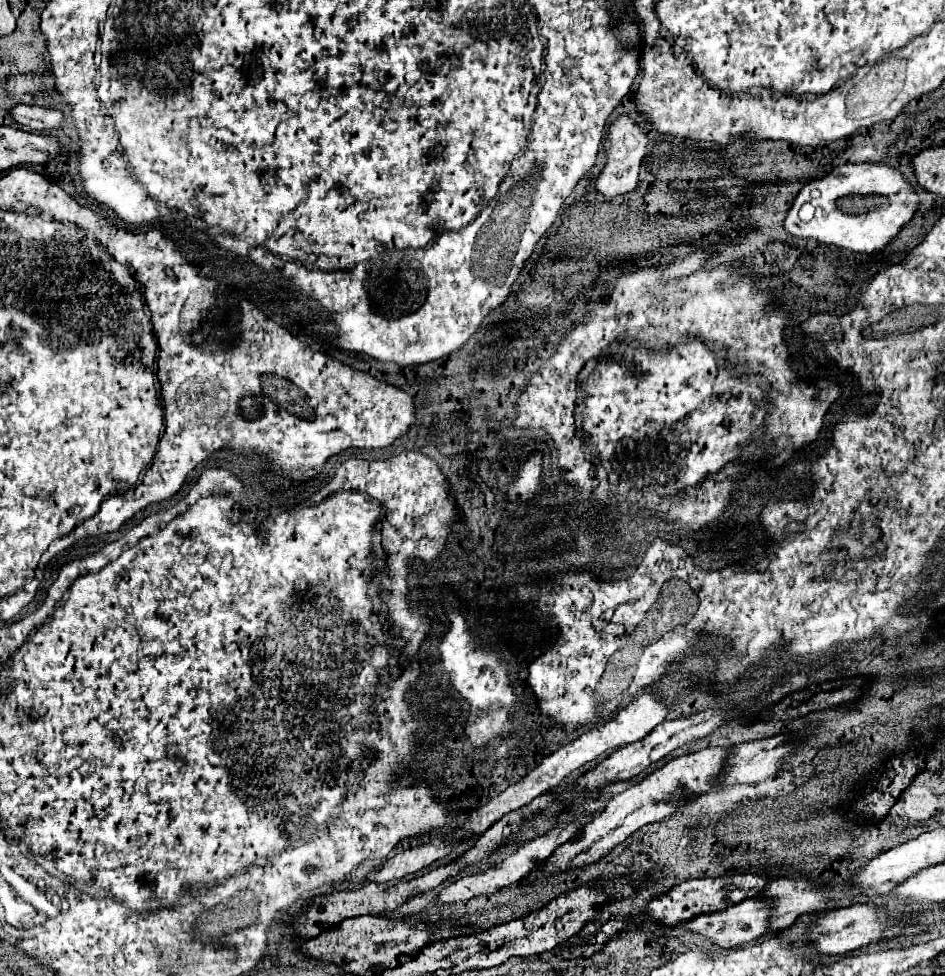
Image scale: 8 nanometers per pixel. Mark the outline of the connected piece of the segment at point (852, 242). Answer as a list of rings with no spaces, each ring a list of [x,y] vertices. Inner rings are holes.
[[[845,164],[835,168],[831,174],[827,174],[825,178],[819,180],[811,180],[803,186],[803,190],[797,194],[787,218],[785,218],[785,230],[797,238],[813,238],[819,242],[827,242],[827,244],[835,244],[853,252],[861,252],[861,254],[877,254],[881,250],[885,250],[893,238],[901,232],[901,228],[913,220],[915,212],[919,210],[921,200],[915,194],[913,186],[903,178],[903,174],[889,166],[889,164]],[[809,202],[815,206],[815,216],[809,222],[799,220],[797,212],[799,208]]]

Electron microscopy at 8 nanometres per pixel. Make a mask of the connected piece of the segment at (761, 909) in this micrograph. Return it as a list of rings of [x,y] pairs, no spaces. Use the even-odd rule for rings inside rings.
[[[743,900],[739,904],[733,904],[725,910],[713,912],[713,914],[699,914],[693,920],[681,924],[679,928],[683,928],[685,932],[691,934],[701,934],[705,936],[711,944],[715,944],[717,948],[729,950],[729,948],[737,948],[741,944],[749,944],[757,938],[761,938],[765,934],[765,904],[757,904],[757,900]]]

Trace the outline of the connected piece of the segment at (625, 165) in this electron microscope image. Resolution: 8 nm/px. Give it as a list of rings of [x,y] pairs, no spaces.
[[[619,116],[611,130],[609,130],[609,142],[607,142],[607,166],[603,168],[597,184],[595,184],[595,192],[601,194],[605,200],[611,200],[615,196],[627,194],[631,190],[635,190],[637,186],[637,176],[639,176],[639,168],[641,168],[641,160],[647,152],[647,134],[629,118],[629,116]]]

